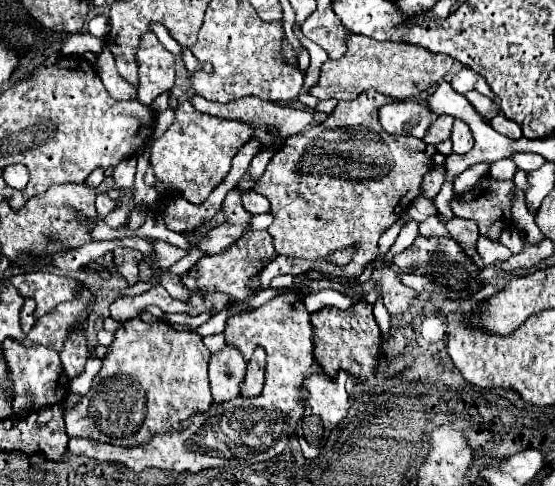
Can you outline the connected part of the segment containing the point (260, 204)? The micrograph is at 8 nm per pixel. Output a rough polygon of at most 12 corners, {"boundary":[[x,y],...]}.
{"boundary":[[249,190],[243,206],[252,215],[269,212],[269,200]]}

